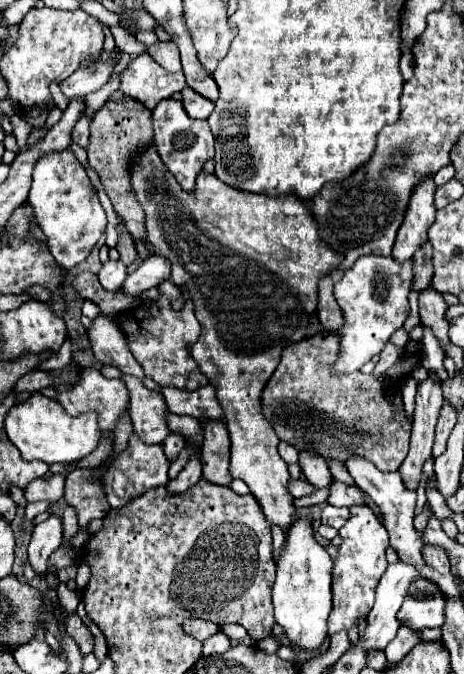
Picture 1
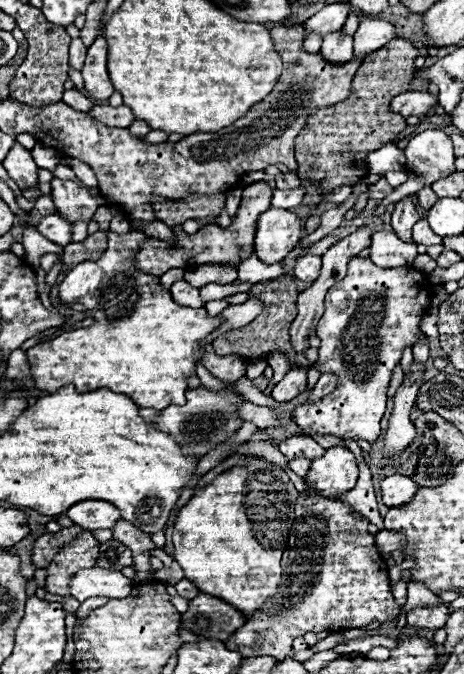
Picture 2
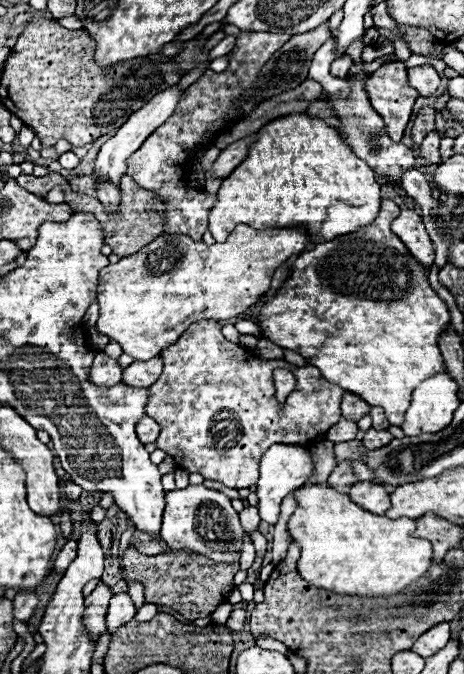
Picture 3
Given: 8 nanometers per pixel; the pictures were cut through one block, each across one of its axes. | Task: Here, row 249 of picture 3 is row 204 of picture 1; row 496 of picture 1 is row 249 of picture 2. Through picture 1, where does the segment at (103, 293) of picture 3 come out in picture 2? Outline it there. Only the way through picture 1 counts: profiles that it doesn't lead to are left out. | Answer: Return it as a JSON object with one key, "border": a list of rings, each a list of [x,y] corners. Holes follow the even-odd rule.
{"border":[[[270,206],[258,218],[256,228],[256,256],[266,262],[282,262],[286,254],[300,242],[302,226],[294,212]]]}

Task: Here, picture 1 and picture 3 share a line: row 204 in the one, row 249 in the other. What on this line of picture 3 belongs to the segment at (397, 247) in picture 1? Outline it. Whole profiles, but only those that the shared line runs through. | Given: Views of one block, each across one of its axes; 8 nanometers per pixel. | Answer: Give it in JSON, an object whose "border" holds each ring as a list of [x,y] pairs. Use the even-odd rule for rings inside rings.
{"border":[[[402,210],[402,214],[392,222],[392,232],[406,244],[410,254],[426,268],[434,262],[434,244],[414,210]]]}

